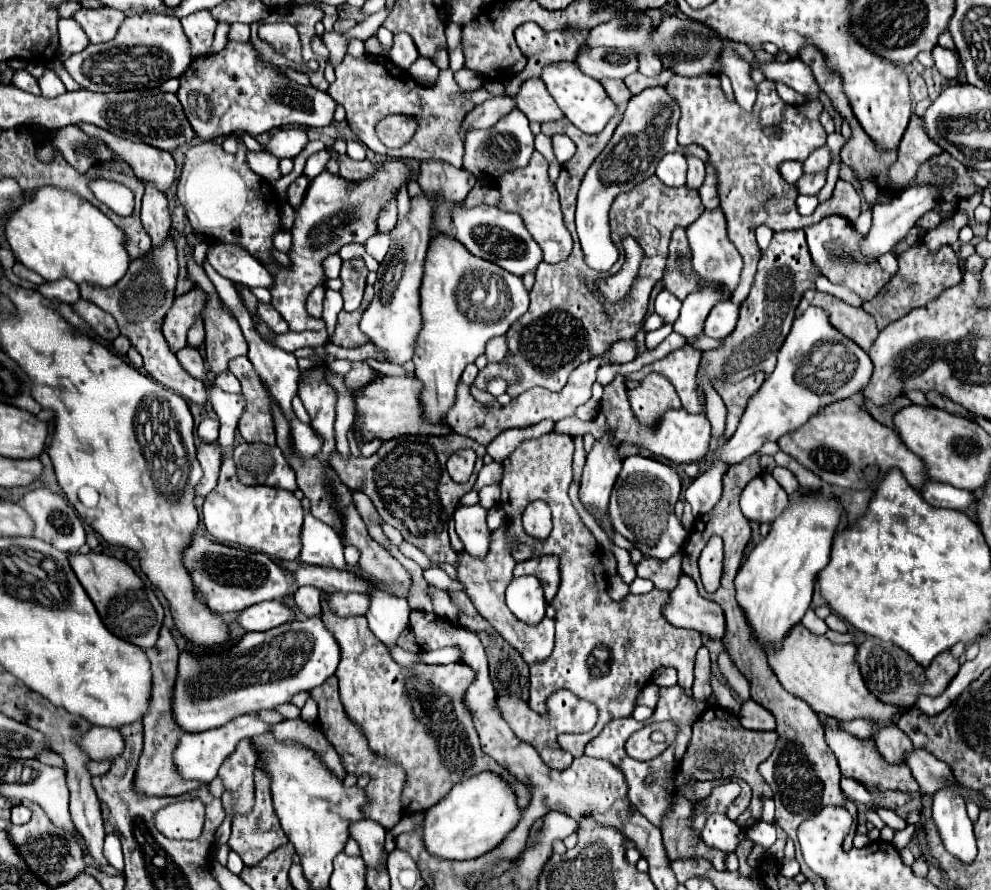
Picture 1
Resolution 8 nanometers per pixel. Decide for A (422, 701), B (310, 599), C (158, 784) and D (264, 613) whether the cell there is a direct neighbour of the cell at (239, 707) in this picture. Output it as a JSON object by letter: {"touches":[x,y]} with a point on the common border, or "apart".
{"A":{"touches":[335,641]},"B":{"touches":[310,617]},"C":{"touches":[173,695]},"D":{"touches":[273,627]}}

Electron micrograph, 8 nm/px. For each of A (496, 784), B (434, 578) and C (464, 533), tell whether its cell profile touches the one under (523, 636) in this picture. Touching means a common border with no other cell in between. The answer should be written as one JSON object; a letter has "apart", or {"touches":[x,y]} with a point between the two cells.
{"A":"apart","B":{"touches":[462,584]},"C":{"touches":[478,557]}}

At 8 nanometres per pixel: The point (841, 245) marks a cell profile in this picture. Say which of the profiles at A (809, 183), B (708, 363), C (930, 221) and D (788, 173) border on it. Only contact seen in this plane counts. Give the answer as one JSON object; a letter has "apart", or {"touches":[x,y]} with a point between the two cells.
{"A":"apart","B":{"touches":[810,253]},"C":"apart","D":"apart"}

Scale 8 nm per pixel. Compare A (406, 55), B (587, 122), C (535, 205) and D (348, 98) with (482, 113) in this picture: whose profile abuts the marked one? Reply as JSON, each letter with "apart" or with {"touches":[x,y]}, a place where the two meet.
{"A":"apart","B":"apart","C":"apart","D":{"touches":[460,130]}}

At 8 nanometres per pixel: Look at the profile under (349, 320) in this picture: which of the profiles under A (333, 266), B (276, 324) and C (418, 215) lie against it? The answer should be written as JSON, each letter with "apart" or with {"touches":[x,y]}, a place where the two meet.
{"A":"apart","B":"apart","C":{"touches":[361,317]}}

